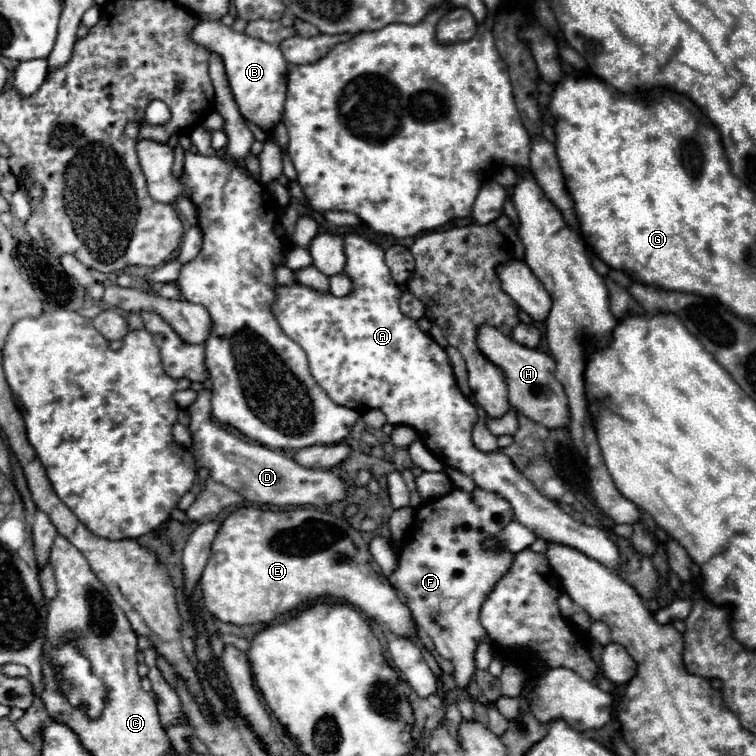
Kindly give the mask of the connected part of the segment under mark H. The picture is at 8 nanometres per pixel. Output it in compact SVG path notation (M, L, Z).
M488 325L480 327L480 331L478 331L478 347L494 365L502 367L502 371L506 373L508 401L518 413L530 417L536 423L542 423L548 429L568 427L568 423L570 423L568 397L566 397L562 385L556 381L556 375L554 375L556 361L550 355L546 355L538 349L528 349Z

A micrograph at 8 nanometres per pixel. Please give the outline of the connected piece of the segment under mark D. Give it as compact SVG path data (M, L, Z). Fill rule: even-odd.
M202 389L202 395L188 407L190 433L194 437L192 453L200 467L204 467L212 479L224 483L232 491L240 493L246 501L274 507L326 507L346 499L346 483L332 471L300 467L294 459L272 451L260 443L246 441L226 431L212 419L210 391Z

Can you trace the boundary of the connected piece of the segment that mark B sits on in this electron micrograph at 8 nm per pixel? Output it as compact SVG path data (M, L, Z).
M200 17L200 23L194 27L192 39L202 47L206 47L208 51L222 55L226 65L226 75L232 93L236 97L236 103L240 107L240 113L244 115L244 119L258 125L262 131L272 133L284 113L286 85L288 85L288 71L290 71L280 47L270 45L262 39L248 37L244 33L236 33L234 29L222 25L220 21L208 21L204 17Z

